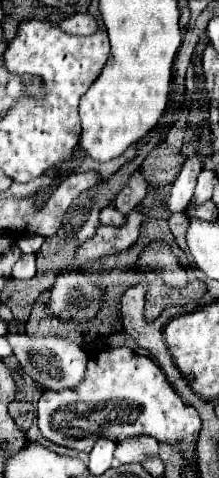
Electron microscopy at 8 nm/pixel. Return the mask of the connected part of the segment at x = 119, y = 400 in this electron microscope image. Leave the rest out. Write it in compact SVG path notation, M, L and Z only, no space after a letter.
M131 348L105 350L91 358L85 378L75 388L43 392L37 418L47 440L87 454L99 438L121 442L129 436L149 434L163 444L175 446L181 454L195 458L201 432L197 410L177 396L163 370L151 358L139 356Z

